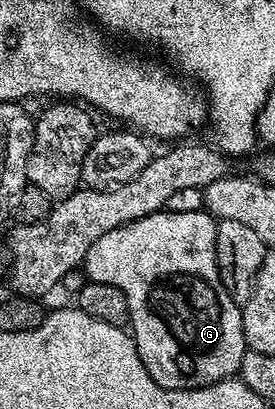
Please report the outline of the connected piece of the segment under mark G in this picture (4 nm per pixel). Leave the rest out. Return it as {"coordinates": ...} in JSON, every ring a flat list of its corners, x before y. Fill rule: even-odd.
{"coordinates":[[202,209,191,213,156,211,139,221,131,221,111,233,103,233,91,249,83,270,94,283,115,285,127,297,128,326,139,357,153,380,163,389,190,391,209,387,220,379,234,378,240,372,247,350,241,307,229,296,223,285,215,257,217,219]]}

